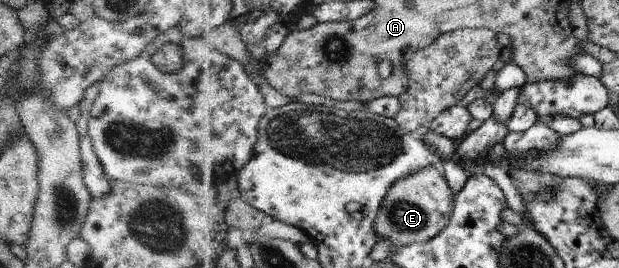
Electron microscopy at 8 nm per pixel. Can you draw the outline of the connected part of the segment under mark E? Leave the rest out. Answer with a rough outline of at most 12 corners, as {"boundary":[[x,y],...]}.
{"boundary":[[426,167],[390,189],[377,234],[430,243],[450,225],[454,193]]}

